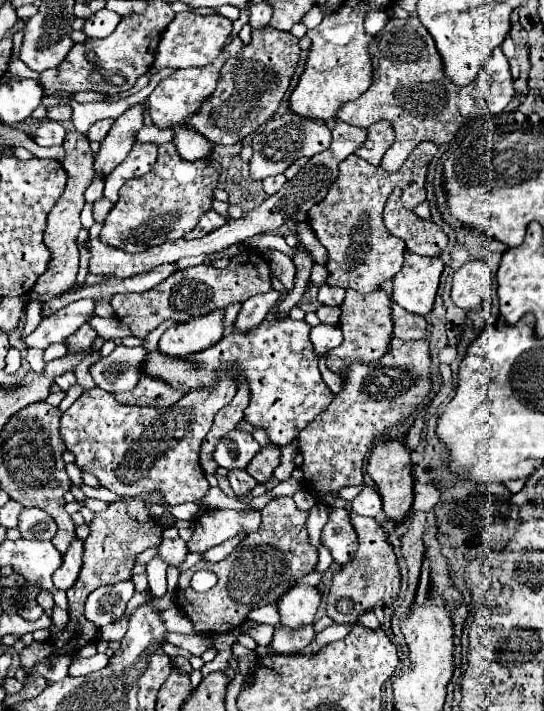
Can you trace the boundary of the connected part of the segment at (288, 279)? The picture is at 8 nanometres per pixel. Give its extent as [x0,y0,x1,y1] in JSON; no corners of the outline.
[269,250,295,290]

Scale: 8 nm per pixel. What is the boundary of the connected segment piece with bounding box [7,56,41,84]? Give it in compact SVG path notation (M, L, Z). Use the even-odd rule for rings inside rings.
M13 56L13 58L11 58L9 68L7 68L7 74L9 74L9 72L11 72L13 76L17 74L19 78L33 78L35 82L39 82L39 84L41 84L41 74L39 74L39 72L35 72L35 70L31 70L31 68L29 68L25 62L21 62L17 56Z

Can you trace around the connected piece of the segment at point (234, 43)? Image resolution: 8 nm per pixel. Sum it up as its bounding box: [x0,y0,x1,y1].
[149,36,241,128]

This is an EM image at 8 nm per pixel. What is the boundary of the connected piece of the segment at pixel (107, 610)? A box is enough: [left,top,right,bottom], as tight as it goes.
[85,580,135,626]

